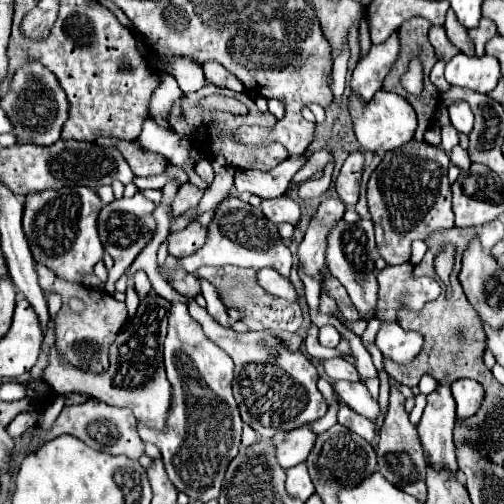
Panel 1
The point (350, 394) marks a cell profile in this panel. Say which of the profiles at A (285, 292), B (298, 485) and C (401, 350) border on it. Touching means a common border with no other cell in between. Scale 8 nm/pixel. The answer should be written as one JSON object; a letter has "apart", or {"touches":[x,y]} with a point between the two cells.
{"A":"apart","B":"apart","C":"apart"}

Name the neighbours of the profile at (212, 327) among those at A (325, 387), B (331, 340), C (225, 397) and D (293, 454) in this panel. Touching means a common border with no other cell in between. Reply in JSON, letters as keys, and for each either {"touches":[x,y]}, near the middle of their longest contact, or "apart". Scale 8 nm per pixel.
{"A":{"touches":[321,392]},"B":"apart","C":{"touches":[226,354]},"D":{"touches":[298,426]}}

